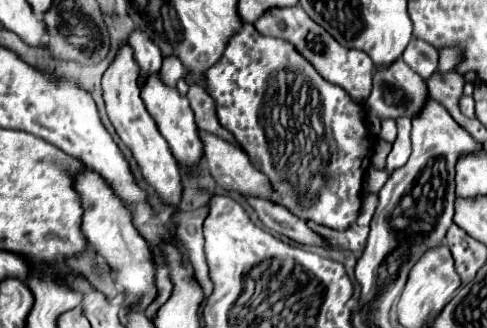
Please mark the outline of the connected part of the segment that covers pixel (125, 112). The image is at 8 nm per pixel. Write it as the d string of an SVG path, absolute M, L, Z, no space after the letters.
M124 41L120 45L118 53L116 53L116 59L110 63L110 67L106 69L106 73L102 77L106 113L108 113L114 129L116 129L116 133L120 135L120 139L132 151L136 163L142 169L144 179L158 191L160 199L164 199L170 205L178 205L180 203L180 195L182 195L178 165L176 165L176 159L174 159L170 147L166 145L164 137L160 135L154 119L146 111L146 105L144 105L142 97L140 97L138 77L140 77L140 67L134 63L132 47L128 45L128 41Z

